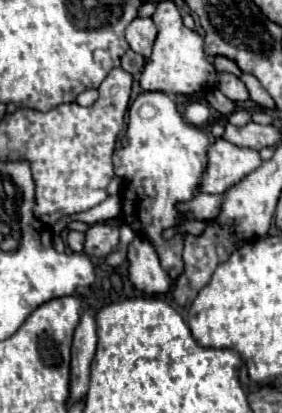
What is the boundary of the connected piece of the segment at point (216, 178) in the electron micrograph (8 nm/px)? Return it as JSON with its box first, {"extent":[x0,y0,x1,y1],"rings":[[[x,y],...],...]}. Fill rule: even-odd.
{"extent":[200,138,260,194],"rings":[[[218,138],[208,148],[208,172],[204,174],[204,184],[200,192],[224,194],[250,172],[260,168],[260,152],[254,148],[240,148],[224,138]]]}

